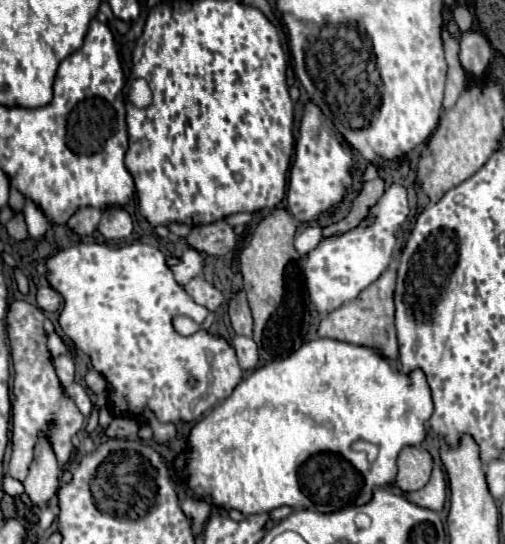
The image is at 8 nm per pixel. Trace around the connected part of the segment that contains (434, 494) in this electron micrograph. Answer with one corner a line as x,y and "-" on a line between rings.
435,467
431,481
423,489
407,493
407,499
421,507
431,509
431,511
441,511
445,505
445,499
447,499
447,483
445,483
443,471
439,467

